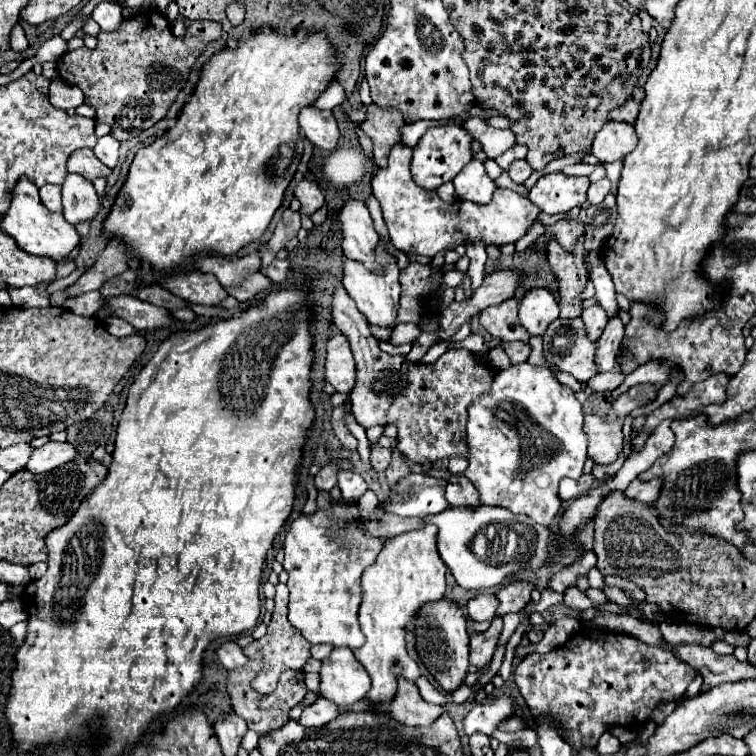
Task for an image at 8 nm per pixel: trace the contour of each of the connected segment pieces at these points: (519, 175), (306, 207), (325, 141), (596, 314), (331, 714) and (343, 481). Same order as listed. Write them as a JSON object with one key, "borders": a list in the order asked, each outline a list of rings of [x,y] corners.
{"borders":[[[[522,159],[522,161],[514,161],[514,163],[510,165],[508,175],[512,177],[514,183],[524,183],[524,181],[532,175],[532,169],[530,169],[530,165]]],[[[300,181],[294,195],[302,203],[302,209],[300,209],[302,215],[312,215],[324,205],[324,195],[322,195],[320,187],[316,183],[312,183],[312,181]]],[[[310,105],[300,113],[300,127],[310,143],[320,149],[334,149],[338,143],[340,131],[332,111],[322,111]]],[[[592,305],[592,307],[588,307],[588,309],[582,311],[582,321],[586,323],[588,337],[592,341],[598,341],[598,337],[602,335],[602,331],[606,327],[608,315],[606,315],[606,311],[604,311],[602,305]]],[[[318,697],[310,707],[306,707],[302,711],[300,723],[304,727],[322,727],[322,725],[330,723],[332,719],[336,719],[338,715],[340,715],[340,711],[332,701],[326,701],[324,697]]],[[[354,471],[338,473],[338,487],[342,491],[342,499],[346,499],[346,501],[360,499],[368,491],[366,481],[358,473],[354,473]]]]}

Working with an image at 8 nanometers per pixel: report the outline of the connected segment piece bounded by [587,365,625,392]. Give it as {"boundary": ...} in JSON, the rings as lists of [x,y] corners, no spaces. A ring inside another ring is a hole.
{"boundary":[[[618,365],[614,367],[614,371],[606,373],[598,373],[587,382],[587,386],[593,391],[611,392],[619,387],[625,379],[625,375],[621,372]]]}

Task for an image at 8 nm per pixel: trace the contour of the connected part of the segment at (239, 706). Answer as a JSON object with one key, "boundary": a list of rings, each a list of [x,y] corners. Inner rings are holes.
{"boundary":[[[248,661],[242,669],[234,669],[228,673],[228,693],[230,693],[230,699],[232,699],[232,707],[234,711],[248,723],[248,729],[256,731],[258,735],[264,735],[272,729],[278,729],[282,727],[286,721],[288,721],[288,713],[294,705],[298,705],[304,695],[308,693],[306,685],[304,685],[304,671],[292,671],[292,669],[286,669],[282,675],[280,675],[280,681],[278,681],[278,687],[268,693],[268,695],[262,695],[258,693],[254,687],[252,687],[252,681],[254,677],[258,675],[258,671],[262,669],[262,661]]]}

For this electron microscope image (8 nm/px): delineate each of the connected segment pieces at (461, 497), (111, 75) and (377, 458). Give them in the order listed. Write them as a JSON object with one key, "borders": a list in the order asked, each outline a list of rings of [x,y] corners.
{"borders":[[[[452,475],[446,485],[446,499],[452,507],[466,505],[466,507],[476,507],[480,505],[478,501],[478,491],[474,485],[468,481],[466,475]]],[[[152,9],[150,13],[138,13],[130,19],[124,19],[122,25],[114,33],[100,31],[98,33],[98,45],[96,49],[76,49],[64,53],[58,63],[58,75],[70,83],[76,85],[84,91],[84,101],[96,109],[96,121],[108,123],[112,127],[112,137],[118,141],[128,141],[136,137],[140,131],[152,127],[156,121],[166,117],[170,105],[174,103],[176,95],[180,89],[186,85],[188,75],[200,53],[206,49],[208,43],[220,39],[222,35],[222,25],[216,21],[192,21],[186,27],[186,33],[182,37],[176,37],[172,33],[172,27],[164,13],[158,9]]],[[[372,445],[370,463],[372,463],[372,467],[374,467],[378,473],[386,471],[388,465],[390,465],[390,461],[392,461],[392,451],[390,451],[390,449],[384,449],[384,447],[380,447],[380,445]]]]}

